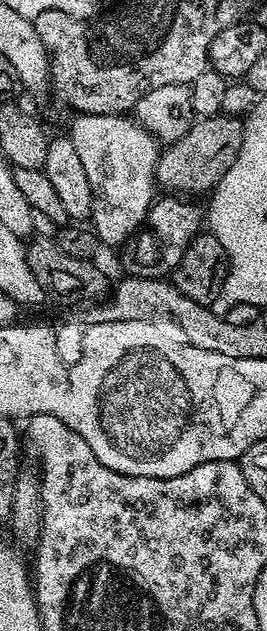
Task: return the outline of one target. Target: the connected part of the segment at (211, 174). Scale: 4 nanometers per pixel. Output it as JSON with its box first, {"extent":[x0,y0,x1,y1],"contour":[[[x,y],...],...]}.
{"extent":[156,115,244,195],"contour":[[[221,115],[197,120],[173,145],[167,146],[156,161],[156,184],[168,195],[192,195],[215,189],[216,184],[230,171],[244,138],[244,121]]]}

